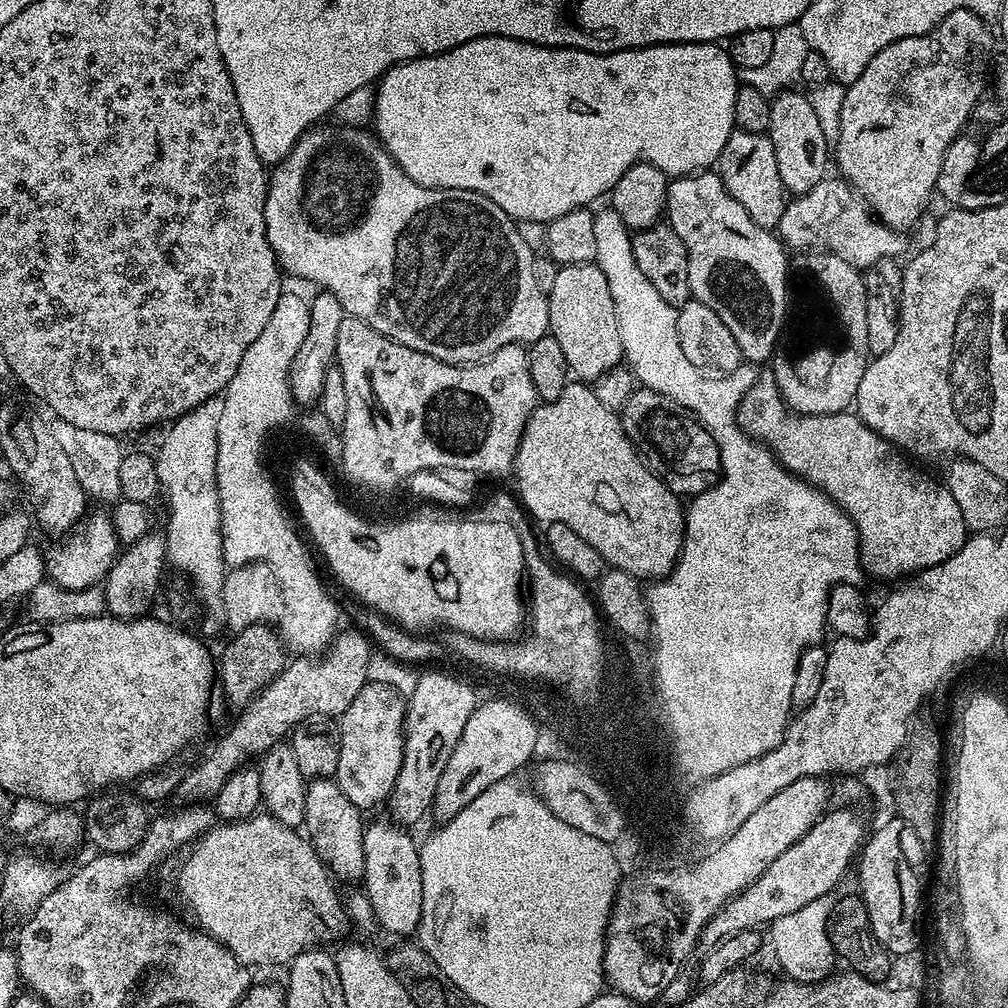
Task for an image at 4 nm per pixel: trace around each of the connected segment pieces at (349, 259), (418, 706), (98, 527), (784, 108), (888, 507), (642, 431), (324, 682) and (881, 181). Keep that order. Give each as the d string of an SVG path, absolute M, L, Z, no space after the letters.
M313 126L308 131L302 133L300 140L290 150L290 154L286 154L286 158L281 164L275 165L271 169L268 177L268 197L266 198L266 206L264 207L264 217L266 218L266 234L270 246L276 255L276 263L280 265L285 273L288 272L292 276L297 276L300 280L309 280L312 284L317 284L317 289L331 292L334 298L338 298L338 302L344 307L345 313L354 318L358 318L362 322L366 322L366 326L370 326L374 330L378 330L378 334L382 334L386 338L390 338L394 342L398 342L402 346L410 346L410 350L418 350L422 354L430 354L435 360L441 360L447 364L475 364L481 360L485 360L487 356L492 356L502 346L507 344L533 344L538 338L549 335L548 330L548 298L546 293L538 290L538 282L534 282L531 260L534 255L533 245L527 244L522 238L517 221L506 214L506 210L502 210L498 206L494 206L494 202L490 202L490 198L486 198L477 192L470 190L450 190L449 188L427 188L418 182L414 182L406 173L400 169L394 162L392 155L388 153L387 148L376 139L371 131L363 132L365 129L360 126L339 126L340 128L320 128L324 126Z
M436 668L429 670L432 671L417 680L406 700L403 762L386 801L391 821L404 828L413 827L412 824L429 813L442 770L478 705L478 697L470 685L450 675L453 673Z
M107 511L85 515L82 523L67 533L44 556L44 567L49 581L68 591L82 591L99 585L112 569L118 555L118 541L112 517Z
M780 90L777 96L771 97L770 126L766 135L774 146L774 159L778 161L778 178L782 178L785 193L793 197L806 194L818 186L818 182L826 179L824 172L830 168L830 142L826 134L822 134L822 125L818 122L818 114L814 114L814 106L807 95L796 90Z
M764 374L752 383L741 398L736 410L736 425L747 436L763 444L787 472L800 477L813 488L821 489L839 506L843 515L852 519L860 543L860 567L867 575L869 572L880 580L892 580L907 572L916 574L932 568L948 556L953 556L970 535L962 518L962 510L958 510L958 502L954 502L954 494L950 494L947 483L936 485L930 477L915 472L893 445L860 421L855 411L801 416L785 404L775 378Z
M640 386L630 394L630 398L626 398L618 415L636 451L661 482L677 496L694 497L707 488L713 488L720 479L720 451L718 446L714 446L714 438L706 434L695 416L689 416L687 410L670 398Z
M359 630L352 632L337 631L333 641L328 645L323 654L315 658L292 658L284 665L284 669L269 682L257 696L239 709L236 721L232 724L232 729L213 746L208 752L208 757L201 764L196 764L193 768L189 767L184 773L182 782L178 782L174 796L180 799L185 805L203 804L205 802L215 801L218 790L226 786L226 778L234 774L240 768L249 763L248 760L259 758L275 746L281 743L291 733L293 728L298 725L311 721L313 718L338 718L358 698L358 694L364 685L369 683L368 663L372 660L373 645L367 636Z
M965 8L954 10L954 14L950 14L932 31L921 36L902 38L898 42L878 50L878 54L874 54L874 58L870 58L866 70L862 70L862 74L858 74L856 81L845 87L838 138L834 141L834 164L835 167L836 164L840 167L839 175L856 189L857 196L872 209L876 219L890 225L891 228L908 230L908 227L923 214L928 199L936 192L938 174L946 166L947 160L944 159L948 156L948 147L955 142L956 135L963 130L964 123L969 123L975 104L985 95L984 75L988 72L988 51L992 48L992 32L988 29L988 24L989 21L985 17L974 14L970 10Z

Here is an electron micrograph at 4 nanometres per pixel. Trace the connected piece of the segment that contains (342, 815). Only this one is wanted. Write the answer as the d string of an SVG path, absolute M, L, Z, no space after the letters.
M324 777L311 780L305 785L306 814L303 829L307 839L329 871L339 880L361 881L364 877L364 829L361 809L354 806L350 798L346 798L335 779Z

